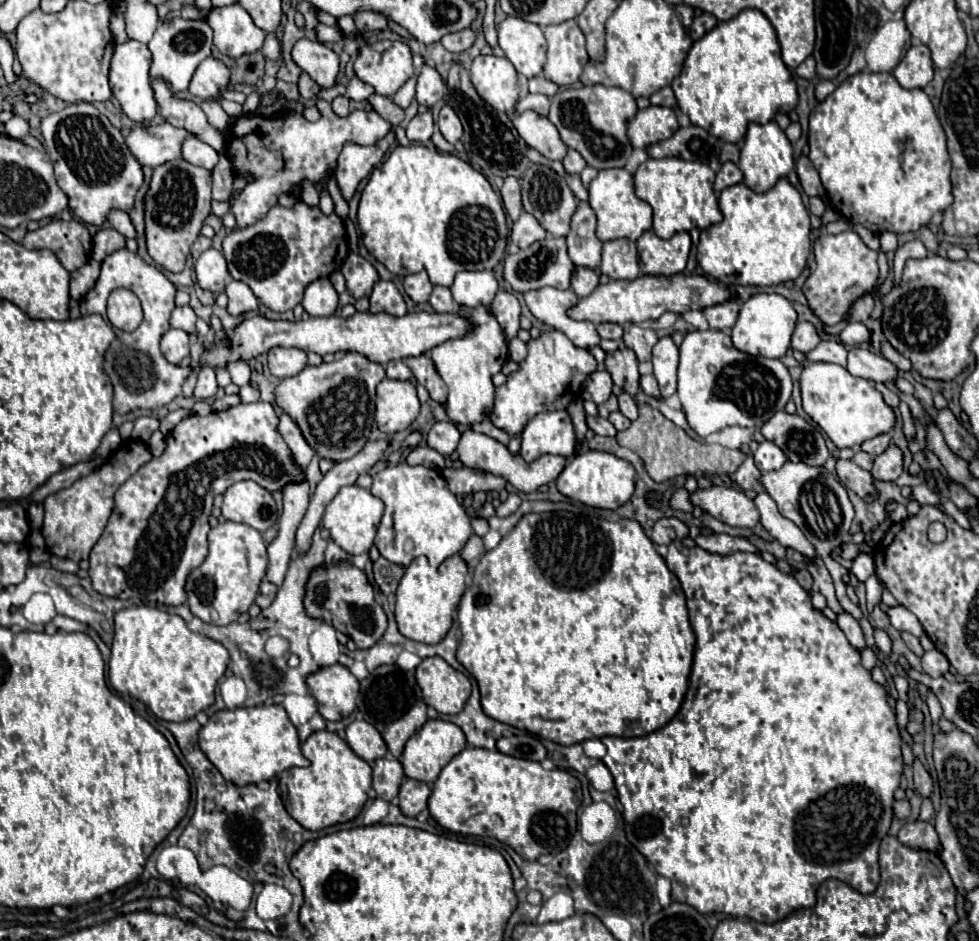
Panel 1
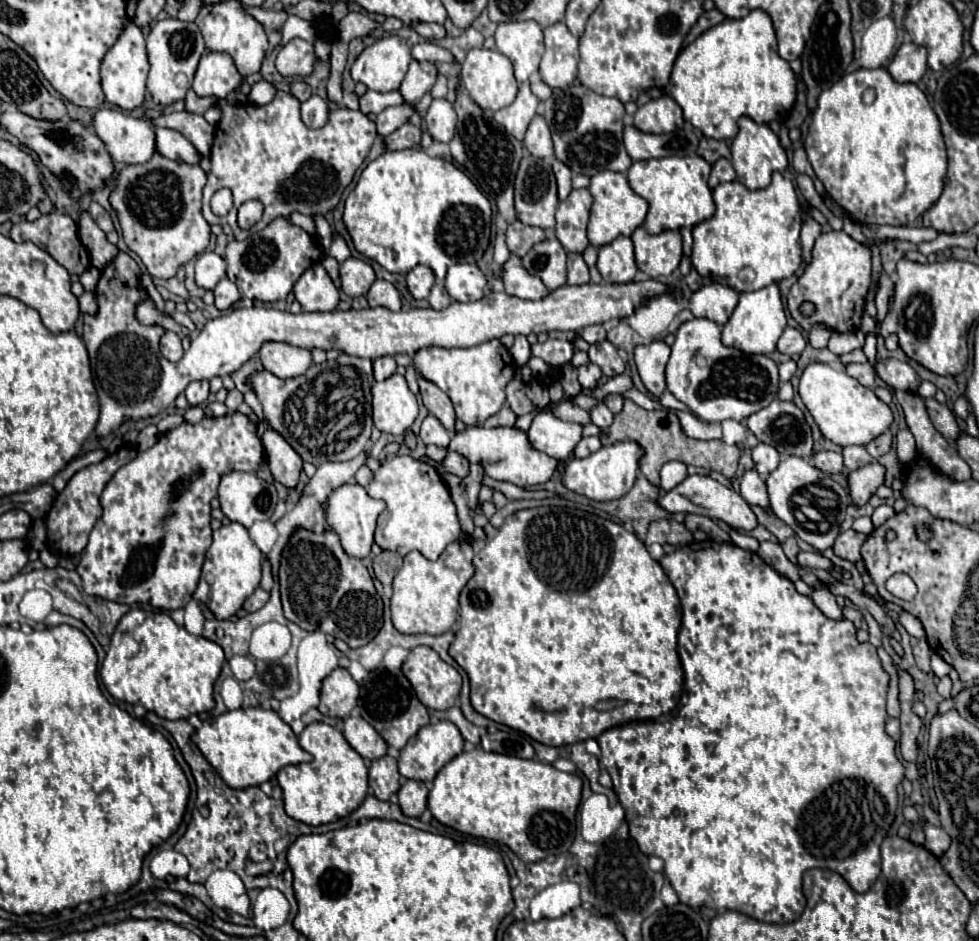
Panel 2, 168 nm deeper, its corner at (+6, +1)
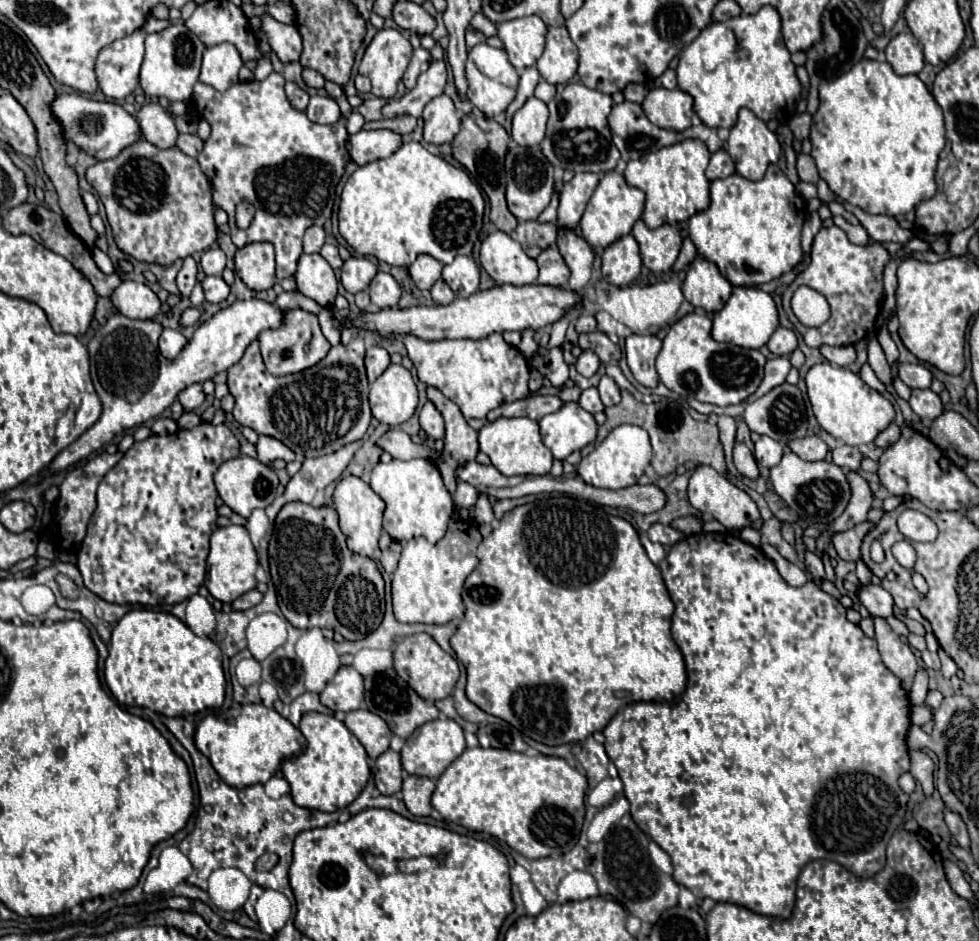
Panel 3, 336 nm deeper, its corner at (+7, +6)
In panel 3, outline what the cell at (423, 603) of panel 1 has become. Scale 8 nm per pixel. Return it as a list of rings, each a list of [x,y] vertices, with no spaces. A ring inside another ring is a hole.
[[[453,520],[449,524],[447,534],[437,542],[437,544],[429,544],[425,538],[413,538],[403,546],[401,552],[401,560],[399,560],[399,568],[393,574],[393,612],[397,616],[397,620],[401,622],[423,622],[423,624],[447,624],[453,618],[463,618],[465,614],[465,606],[461,600],[461,590],[463,590],[463,582],[465,578],[473,572],[473,568],[479,564],[475,552],[477,546],[481,542],[481,532],[479,526],[475,522],[469,520]]]

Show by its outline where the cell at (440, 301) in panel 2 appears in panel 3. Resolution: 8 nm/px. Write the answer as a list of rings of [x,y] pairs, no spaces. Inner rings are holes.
[[[437,280],[431,288],[431,298],[435,304],[451,304],[455,300],[455,292],[443,280]]]

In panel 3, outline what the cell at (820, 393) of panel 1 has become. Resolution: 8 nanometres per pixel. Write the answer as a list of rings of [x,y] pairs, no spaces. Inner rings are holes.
[[[821,362],[807,372],[805,380],[807,380],[809,400],[819,426],[825,432],[829,432],[833,438],[849,446],[871,444],[877,438],[877,434],[881,434],[895,418],[893,404],[887,398],[883,398],[877,390],[869,388],[857,374],[853,374],[847,368]]]

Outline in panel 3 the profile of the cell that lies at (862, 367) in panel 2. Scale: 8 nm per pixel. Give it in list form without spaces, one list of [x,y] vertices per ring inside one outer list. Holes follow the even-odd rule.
[[[823,344],[819,348],[819,352],[821,352],[821,356],[827,362],[831,362],[835,366],[847,366],[847,364],[851,364],[855,360],[855,348],[853,346],[841,346],[841,348],[837,348],[837,346]]]

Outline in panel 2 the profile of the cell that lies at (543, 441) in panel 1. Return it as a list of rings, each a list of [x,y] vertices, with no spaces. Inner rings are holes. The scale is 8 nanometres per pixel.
[[[542,409],[534,415],[528,429],[528,441],[536,451],[542,451],[554,459],[568,459],[582,439],[582,427],[562,421],[552,409]]]

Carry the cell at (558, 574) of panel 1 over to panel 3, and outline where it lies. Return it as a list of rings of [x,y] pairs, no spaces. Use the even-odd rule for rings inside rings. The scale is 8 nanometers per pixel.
[[[551,496],[539,498],[531,504],[523,504],[513,508],[501,518],[501,526],[493,530],[487,538],[481,540],[477,550],[479,566],[467,576],[463,588],[463,602],[465,602],[465,618],[463,626],[451,636],[451,648],[457,654],[457,660],[463,662],[467,670],[467,698],[477,704],[487,714],[493,714],[529,738],[547,744],[559,746],[567,742],[581,742],[597,730],[603,730],[607,722],[633,702],[669,702],[675,696],[685,692],[687,674],[681,650],[671,638],[671,616],[673,616],[673,602],[665,592],[665,584],[661,580],[659,568],[647,558],[645,548],[639,542],[637,530],[619,516],[611,516],[603,512],[599,506],[575,496]]]

